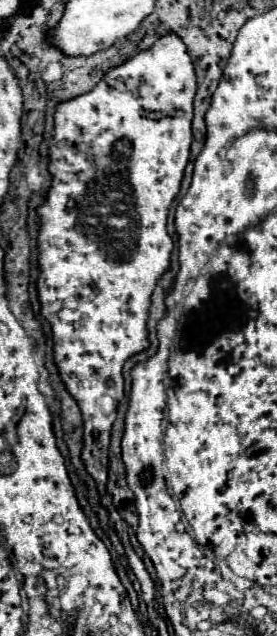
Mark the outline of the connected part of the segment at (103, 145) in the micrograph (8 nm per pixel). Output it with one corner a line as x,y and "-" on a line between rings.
169,30
165,36
159,36
159,40
147,48
141,50
139,54
135,54
133,58
129,58
127,62
123,62
121,66
111,68
101,82
87,94
75,96
71,100
59,102
55,108
55,128
53,128
53,138
49,142
49,166
47,170
51,172
51,186
45,194
43,204
37,208
39,214
39,236
37,236
37,250
39,250
39,278
35,282
37,286
37,294
39,294
39,302
41,302
41,316
51,324
51,332
53,332
53,352
55,352
55,366
59,370
59,376
67,388
67,392
79,402
81,414
83,414
83,450
81,450
81,460
89,472
89,476
95,480
99,496
101,496
101,504
107,508
109,512
110,525
116,530
118,536
121,538
125,548
125,554
128,560
129,567
133,574
137,576
139,584
141,584
141,594
143,600
151,606
153,604
153,580
147,570
143,560
134,551
129,535
128,526
125,521
121,520
120,514
117,514
116,508
111,502
106,483
108,481
109,468
109,446
111,439
111,426
117,418
117,404
123,398
123,364
149,348
149,332
147,332
147,316
149,316
149,306
151,306
151,292
155,290
159,278
169,270
171,264
171,252
173,252
173,240
167,234
167,214
169,214
169,206
173,202
173,198
179,192
181,186
181,178
183,178
183,170
189,162
189,146
193,140
191,134
191,120
193,120
193,98
197,92
197,74
193,68
193,60
187,52
185,42
173,32

